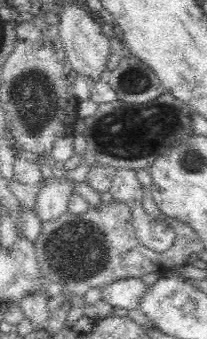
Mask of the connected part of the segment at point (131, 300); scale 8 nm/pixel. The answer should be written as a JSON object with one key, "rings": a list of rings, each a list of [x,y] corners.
{"rings":[[[124,275],[118,281],[112,281],[101,289],[101,297],[112,307],[121,307],[127,311],[137,309],[150,289],[141,277]]]}

